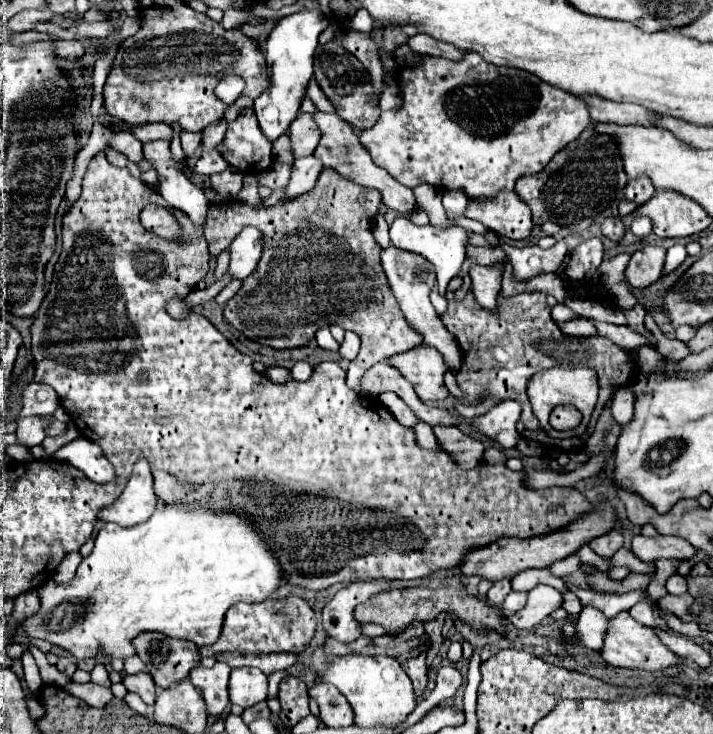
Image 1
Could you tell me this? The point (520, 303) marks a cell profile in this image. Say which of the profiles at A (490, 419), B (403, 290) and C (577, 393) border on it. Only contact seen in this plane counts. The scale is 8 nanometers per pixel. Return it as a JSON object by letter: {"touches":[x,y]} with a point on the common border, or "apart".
{"A":{"touches":[502,400]},"B":{"touches":[456,339]},"C":{"touches":[562,367]}}

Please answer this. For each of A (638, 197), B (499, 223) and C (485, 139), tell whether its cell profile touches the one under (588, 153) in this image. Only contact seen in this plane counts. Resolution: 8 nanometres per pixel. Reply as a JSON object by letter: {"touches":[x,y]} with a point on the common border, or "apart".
{"A":{"touches":[623,189]},"B":{"touches":[526,205]},"C":{"touches":[552,158]}}

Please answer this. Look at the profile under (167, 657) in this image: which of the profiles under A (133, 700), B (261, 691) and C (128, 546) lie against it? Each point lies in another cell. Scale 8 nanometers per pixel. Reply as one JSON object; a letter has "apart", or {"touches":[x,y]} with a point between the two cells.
{"A":"apart","B":"apart","C":{"touches":[163,634]}}

